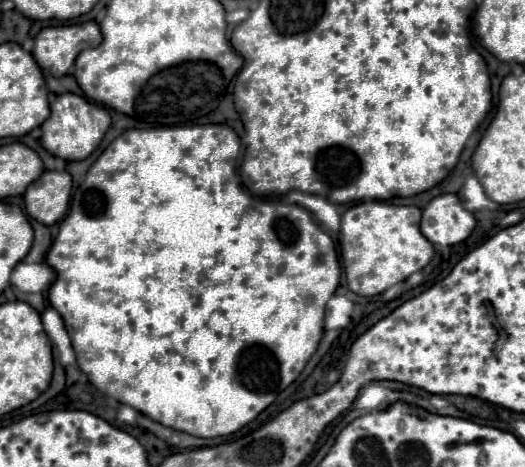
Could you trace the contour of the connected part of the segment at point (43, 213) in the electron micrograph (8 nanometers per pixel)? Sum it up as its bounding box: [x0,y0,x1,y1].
[24,171,72,225]

